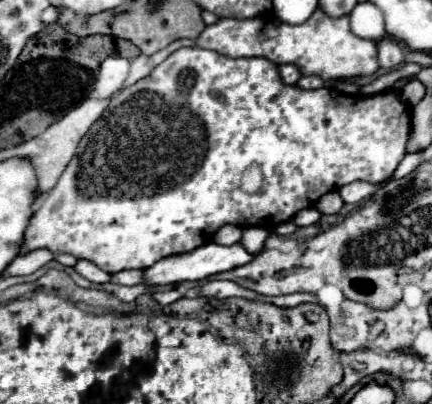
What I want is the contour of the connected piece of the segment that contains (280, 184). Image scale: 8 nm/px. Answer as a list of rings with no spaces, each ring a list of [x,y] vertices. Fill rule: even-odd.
[[[185,47],[169,55],[145,79],[117,91],[111,97],[109,107],[81,139],[77,153],[63,171],[59,183],[43,197],[39,211],[31,217],[23,235],[19,255],[27,255],[35,249],[49,249],[51,253],[69,253],[77,259],[87,259],[107,273],[119,273],[123,269],[147,269],[163,257],[193,251],[203,243],[209,243],[223,225],[263,227],[267,231],[275,231],[277,225],[291,221],[295,213],[299,213],[301,209],[313,207],[319,201],[319,197],[323,197],[329,191],[337,191],[343,185],[353,183],[357,179],[369,183],[379,183],[389,179],[397,169],[397,165],[401,163],[401,159],[405,157],[405,143],[409,139],[409,129],[411,129],[411,109],[407,103],[403,105],[399,93],[387,91],[373,97],[359,97],[357,101],[355,97],[339,95],[333,89],[303,91],[293,85],[283,85],[277,73],[277,65],[273,65],[263,57],[231,59],[209,49]],[[251,167],[259,169],[261,177],[245,177],[245,171]]]

